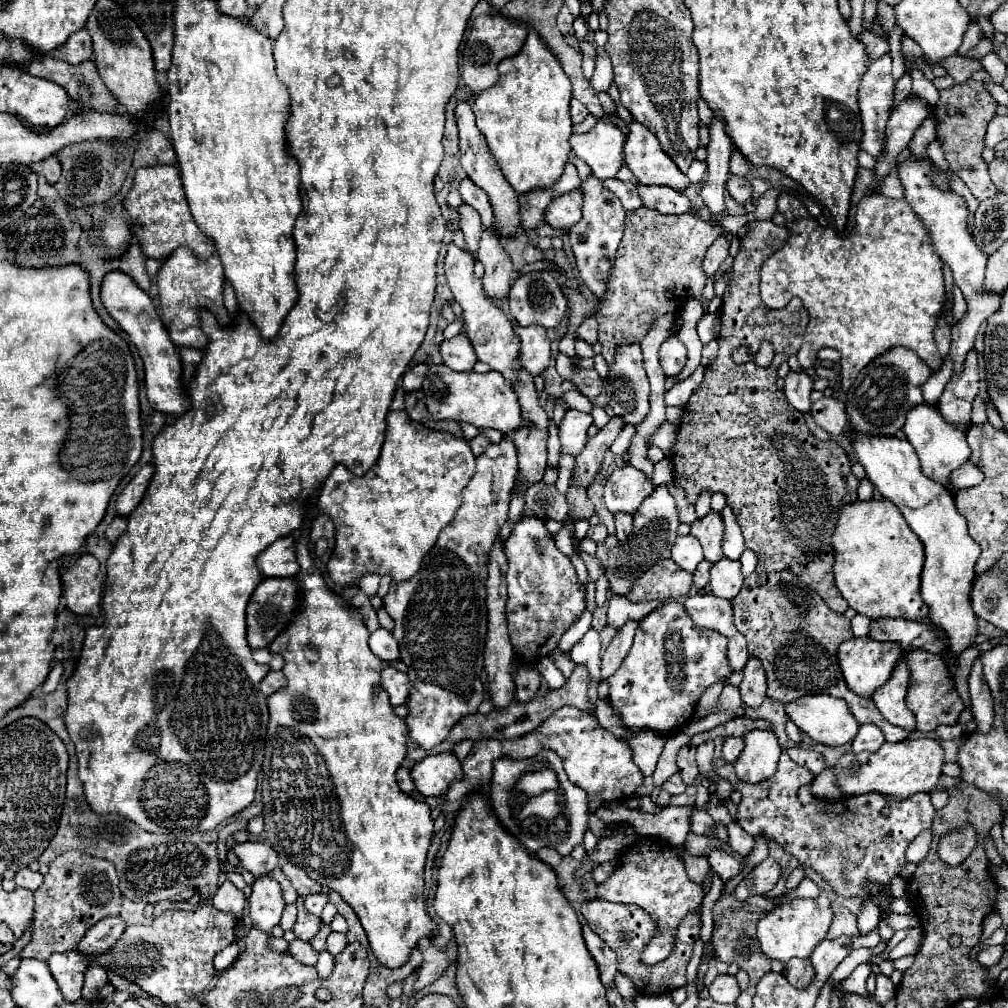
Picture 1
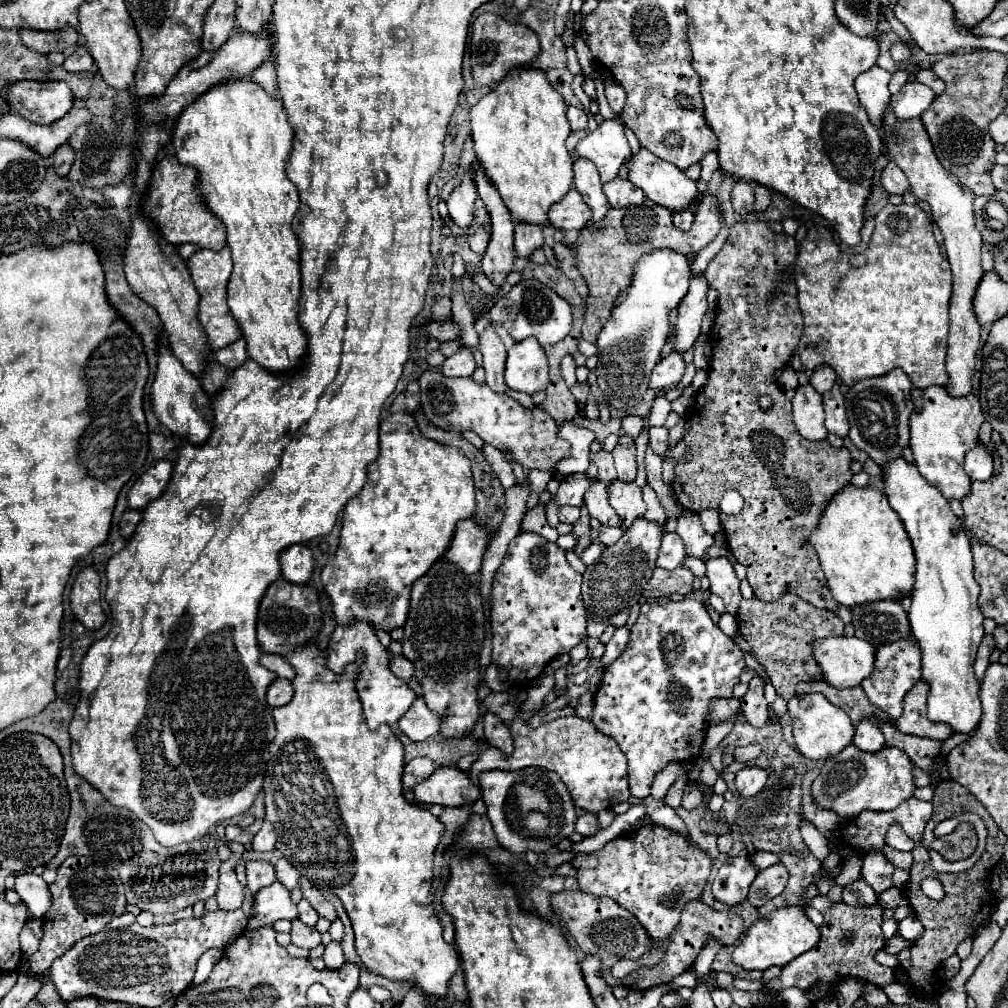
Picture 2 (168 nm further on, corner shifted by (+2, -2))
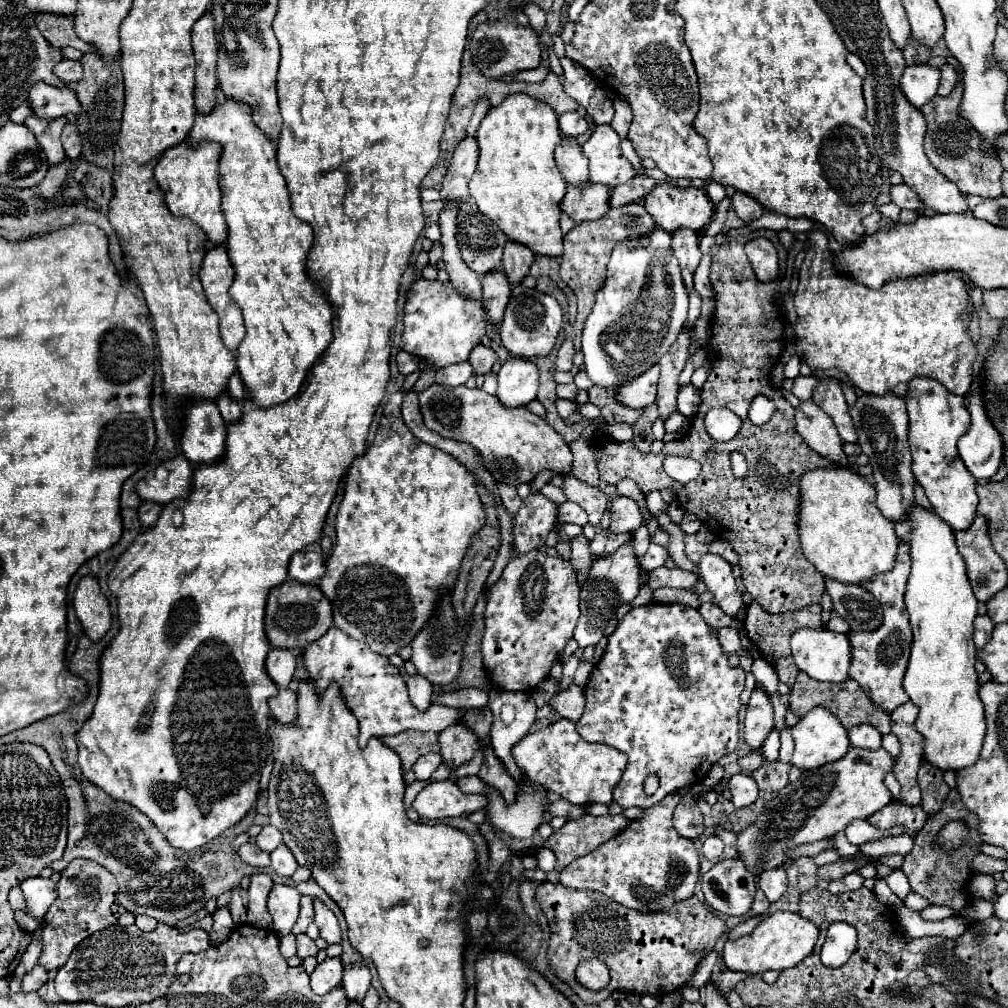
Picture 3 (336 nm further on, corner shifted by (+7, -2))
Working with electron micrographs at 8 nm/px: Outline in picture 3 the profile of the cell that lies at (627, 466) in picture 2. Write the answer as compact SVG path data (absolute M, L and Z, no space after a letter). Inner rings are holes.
M622 479L622 481L616 485L616 489L618 489L620 495L624 495L624 497L628 497L628 499L634 499L634 501L638 503L638 507L640 507L640 511L642 511L642 517L644 517L644 523L648 525L648 523L652 521L652 513L648 511L644 493L638 489L638 485L636 485L632 479Z

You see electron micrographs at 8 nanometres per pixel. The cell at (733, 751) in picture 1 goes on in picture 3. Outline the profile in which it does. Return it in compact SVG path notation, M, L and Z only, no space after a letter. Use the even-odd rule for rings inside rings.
M750 753L746 757L740 757L738 759L738 765L744 769L744 771L756 771L758 767L764 765L764 757L762 755L756 755L756 753Z

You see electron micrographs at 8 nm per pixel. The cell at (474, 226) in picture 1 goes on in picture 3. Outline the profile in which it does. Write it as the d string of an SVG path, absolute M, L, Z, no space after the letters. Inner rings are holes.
M464 137L454 149L454 157L444 175L442 201L464 203L468 199L468 181L476 171L478 163L478 141L474 137Z

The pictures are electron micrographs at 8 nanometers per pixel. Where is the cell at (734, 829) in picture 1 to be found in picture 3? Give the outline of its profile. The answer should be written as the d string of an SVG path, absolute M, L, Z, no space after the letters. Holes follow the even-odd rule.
M710 835L706 841L704 841L704 845L702 845L702 855L706 857L706 859L718 859L720 855L722 855L722 849L724 849L724 843L722 843L722 839L718 837L718 835Z

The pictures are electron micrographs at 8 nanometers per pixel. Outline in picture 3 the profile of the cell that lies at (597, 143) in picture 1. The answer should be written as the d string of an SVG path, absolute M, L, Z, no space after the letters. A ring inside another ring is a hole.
M598 125L584 143L584 155L590 159L590 181L616 187L636 175L634 167L622 157L620 137L610 125Z

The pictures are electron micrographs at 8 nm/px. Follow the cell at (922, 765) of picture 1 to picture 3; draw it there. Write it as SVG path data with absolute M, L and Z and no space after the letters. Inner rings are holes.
M854 749L824 767L804 771L794 783L788 783L764 813L738 833L736 849L746 869L756 877L764 869L784 867L790 861L790 849L820 839L830 839L844 831L854 819L868 819L892 801L890 791L884 785L884 775L892 771L894 759L886 749L866 751Z

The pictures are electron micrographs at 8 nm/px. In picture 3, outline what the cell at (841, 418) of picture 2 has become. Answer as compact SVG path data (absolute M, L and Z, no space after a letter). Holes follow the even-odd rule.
M820 379L820 383L814 389L812 401L834 421L842 441L856 443L856 427L848 411L848 403L842 393L842 385L838 379Z

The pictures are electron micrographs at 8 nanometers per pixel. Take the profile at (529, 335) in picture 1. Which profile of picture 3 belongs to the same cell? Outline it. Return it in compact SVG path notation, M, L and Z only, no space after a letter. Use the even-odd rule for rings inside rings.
M510 357L498 371L496 397L504 407L524 407L536 399L538 369L534 363Z

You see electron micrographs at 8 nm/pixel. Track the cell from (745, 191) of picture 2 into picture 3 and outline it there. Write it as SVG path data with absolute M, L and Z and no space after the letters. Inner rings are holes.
M736 191L732 195L732 205L734 205L736 215L746 223L754 221L754 219L760 219L762 213L764 213L764 207L758 201L754 201L752 197L748 197L748 195L740 193L740 191Z

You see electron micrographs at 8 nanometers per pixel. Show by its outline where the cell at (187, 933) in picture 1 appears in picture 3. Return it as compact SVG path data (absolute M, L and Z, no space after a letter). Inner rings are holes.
M112 925L108 929L102 929L90 937L86 937L70 955L68 963L58 969L54 985L56 993L64 1001L90 1001L96 1005L106 1005L106 1007L128 1007L128 1005L142 1005L150 1003L156 997L162 997L168 989L168 985L174 979L176 973L176 963L184 953L198 953L206 951L210 947L208 933L202 929L192 929L188 933L180 933L176 927L168 925L158 925L154 931L144 933L136 925L130 927L120 927Z

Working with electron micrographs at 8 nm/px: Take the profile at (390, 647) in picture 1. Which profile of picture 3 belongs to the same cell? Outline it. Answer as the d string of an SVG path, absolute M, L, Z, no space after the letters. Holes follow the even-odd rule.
M408 675L408 693L410 701L418 711L426 711L432 705L432 685L420 675Z

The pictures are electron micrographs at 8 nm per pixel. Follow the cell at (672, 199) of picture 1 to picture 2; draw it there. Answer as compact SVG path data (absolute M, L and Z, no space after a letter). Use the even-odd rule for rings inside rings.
M683 209L683 211L673 211L673 223L679 229L689 229L693 221L693 213L691 209Z

